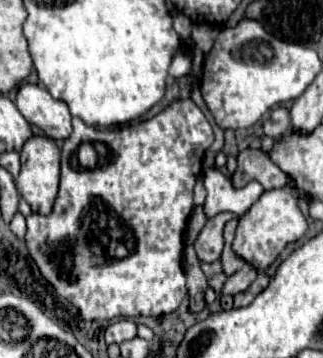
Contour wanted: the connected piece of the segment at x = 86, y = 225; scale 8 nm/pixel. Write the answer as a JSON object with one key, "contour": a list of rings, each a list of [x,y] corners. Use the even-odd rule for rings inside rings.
{"contour":[[[173,100],[163,112],[153,116],[151,120],[125,126],[121,130],[97,130],[87,126],[83,120],[73,118],[73,134],[63,142],[61,148],[61,184],[59,184],[59,194],[53,204],[51,214],[31,214],[27,216],[27,234],[25,234],[25,244],[39,266],[43,278],[55,288],[55,292],[63,298],[67,298],[81,314],[85,320],[111,320],[117,316],[161,316],[175,312],[183,298],[187,296],[187,286],[185,286],[185,274],[181,266],[181,256],[183,256],[183,230],[187,226],[187,218],[193,210],[193,186],[201,174],[201,160],[205,154],[205,148],[209,148],[213,142],[213,130],[203,112],[193,104],[193,100]],[[81,144],[91,144],[97,152],[97,164],[87,168],[79,162],[79,146]]]}

